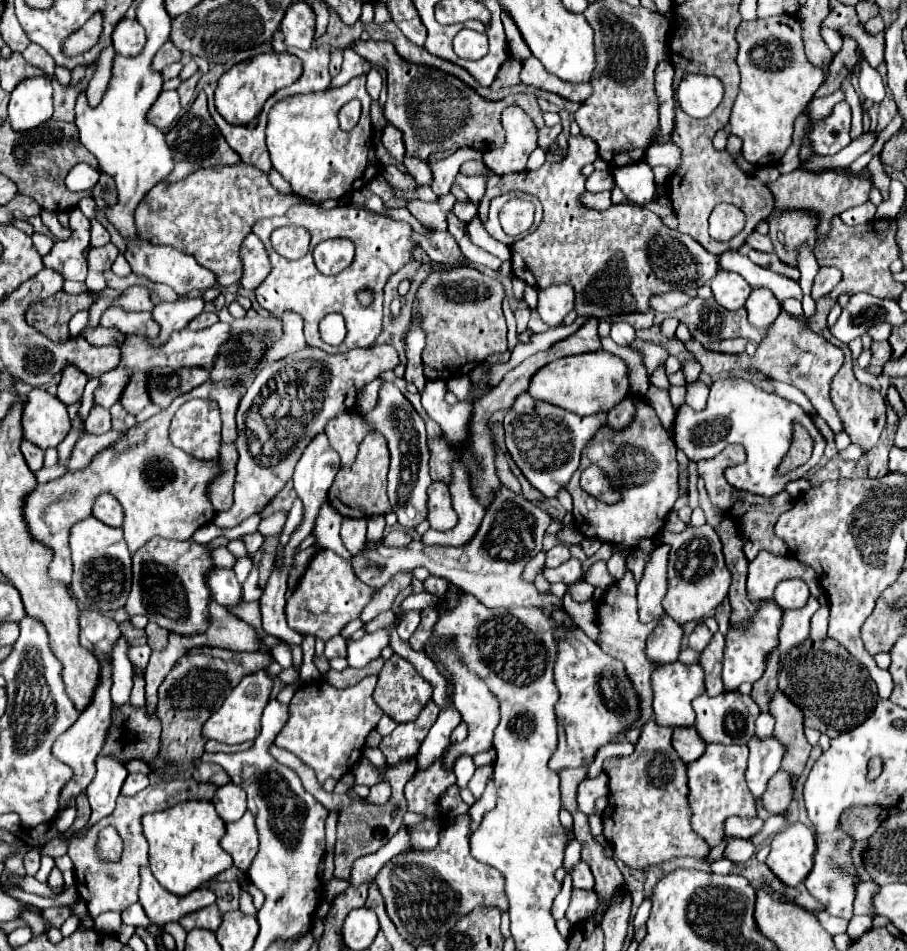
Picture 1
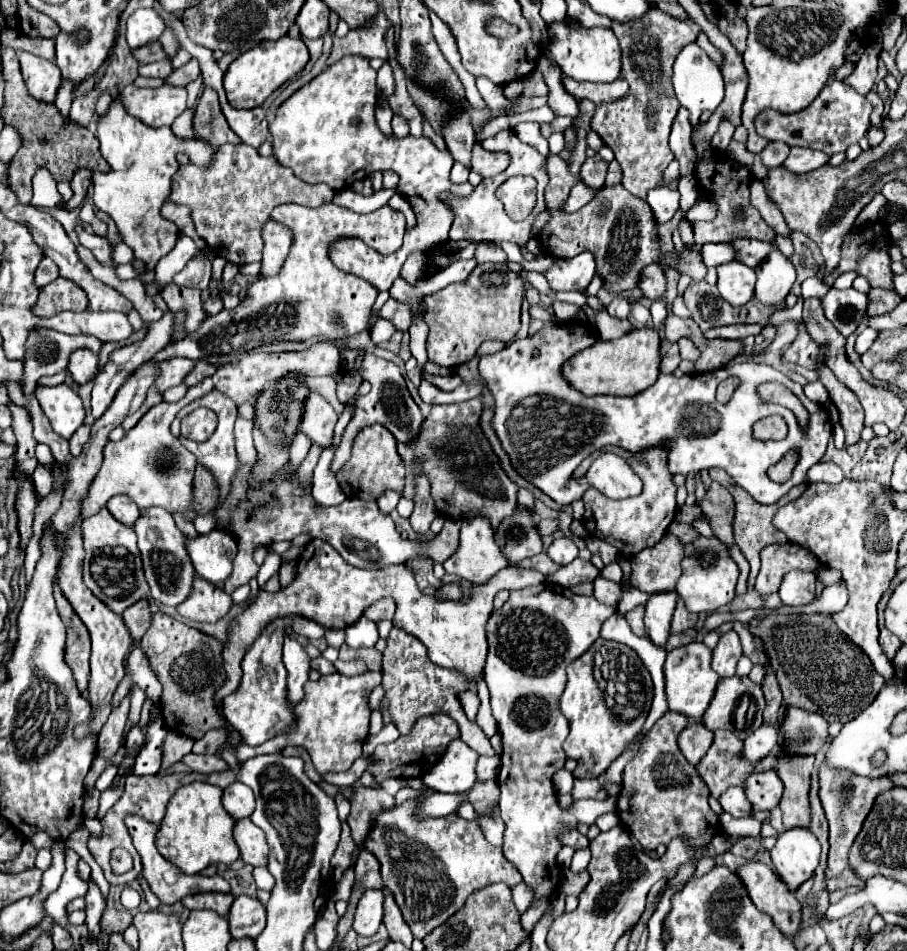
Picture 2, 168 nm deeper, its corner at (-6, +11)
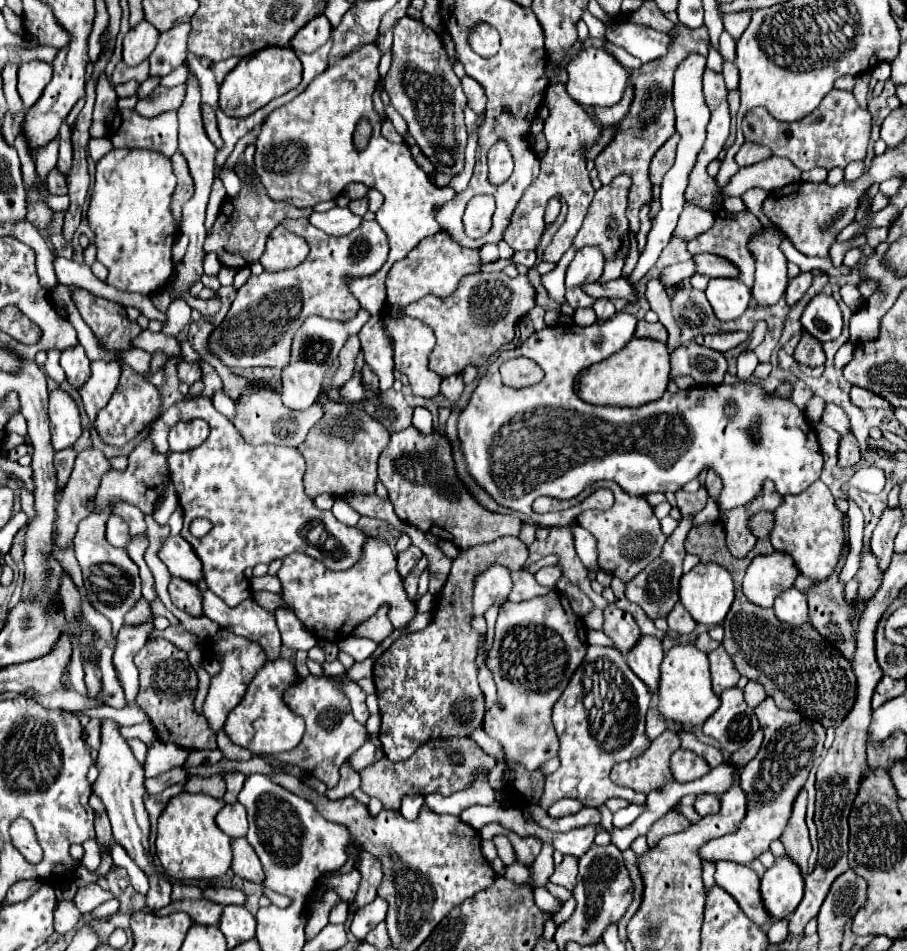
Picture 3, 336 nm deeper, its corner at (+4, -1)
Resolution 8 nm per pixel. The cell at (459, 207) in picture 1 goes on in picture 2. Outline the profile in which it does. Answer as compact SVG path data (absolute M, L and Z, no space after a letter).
M342 58L342 62L326 68L280 104L276 118L270 124L270 134L274 158L282 166L292 168L304 182L324 182L332 190L342 190L356 180L368 178L372 172L394 170L400 176L398 184L408 186L402 194L414 208L418 224L416 228L406 230L404 244L398 252L383 256L357 238L340 238L330 248L330 260L334 266L368 280L378 290L388 290L398 278L410 252L426 252L448 240L454 210L440 200L440 194L450 192L452 196L468 198L474 192L474 186L450 182L454 158L448 150L438 150L430 138L386 138L376 126L376 104L376 70L370 68L366 58Z

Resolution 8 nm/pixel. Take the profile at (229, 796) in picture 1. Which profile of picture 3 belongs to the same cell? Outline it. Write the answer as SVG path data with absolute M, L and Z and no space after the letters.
M240 802L236 804L226 804L220 814L216 816L216 824L220 826L220 830L232 838L240 838L246 836L248 832L248 820L246 820L246 810Z

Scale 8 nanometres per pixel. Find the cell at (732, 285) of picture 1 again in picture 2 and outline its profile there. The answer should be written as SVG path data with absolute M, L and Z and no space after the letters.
M736 260L718 266L718 290L728 304L746 304L754 296L754 284L756 272L750 266Z

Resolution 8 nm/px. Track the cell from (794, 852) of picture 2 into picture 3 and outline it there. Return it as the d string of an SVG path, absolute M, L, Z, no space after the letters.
M776 858L774 866L766 870L760 884L760 896L764 910L772 920L790 918L802 900L804 878L798 866L788 858Z

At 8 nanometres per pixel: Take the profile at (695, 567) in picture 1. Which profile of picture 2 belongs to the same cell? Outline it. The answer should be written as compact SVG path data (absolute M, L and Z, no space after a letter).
M698 536L694 542L684 546L682 576L676 582L676 592L684 600L690 612L714 612L720 606L732 602L738 580L738 566L730 558L728 548L716 536Z

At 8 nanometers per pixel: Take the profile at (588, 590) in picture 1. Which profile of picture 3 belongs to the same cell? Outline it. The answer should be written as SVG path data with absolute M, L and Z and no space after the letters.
M610 604L604 610L604 634L614 642L614 646L626 654L630 652L636 642L642 638L642 632L636 624L636 620L632 618L632 614L622 612L616 608L616 604Z

